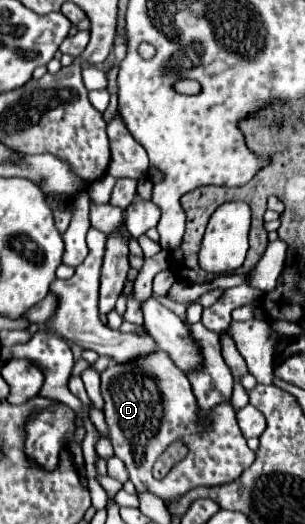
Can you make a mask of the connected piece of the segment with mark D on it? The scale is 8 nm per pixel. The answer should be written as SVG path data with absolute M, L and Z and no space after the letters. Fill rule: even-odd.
M155 349L155 353L141 355L127 363L111 363L101 373L101 397L115 455L123 459L129 479L139 493L149 491L163 501L173 501L195 487L219 487L231 483L255 461L255 451L247 447L231 401L215 405L205 417L209 419L209 425L205 423L205 429L197 429L197 397L193 395L185 373L163 349ZM177 439L185 441L189 455L173 465L165 479L157 481L151 475L153 463Z

